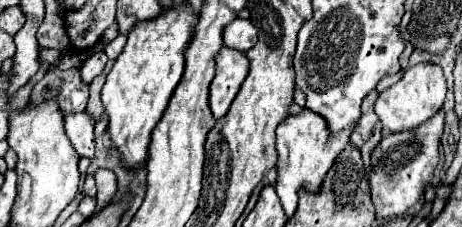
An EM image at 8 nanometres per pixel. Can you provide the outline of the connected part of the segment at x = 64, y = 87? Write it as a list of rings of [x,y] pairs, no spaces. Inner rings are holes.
[[[52,67],[46,77],[34,87],[30,97],[32,103],[40,103],[46,99],[58,99],[64,115],[84,111],[88,103],[88,85],[82,83],[80,69],[74,67],[62,71],[58,67]]]

